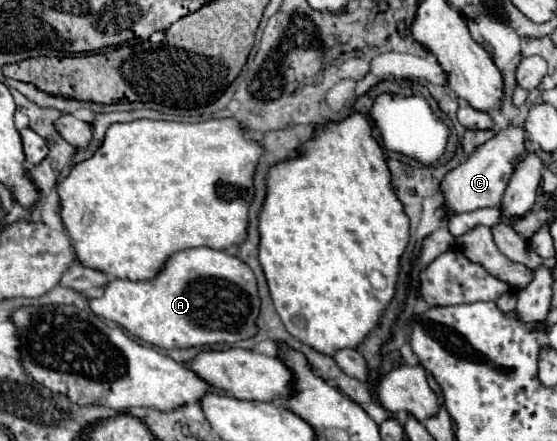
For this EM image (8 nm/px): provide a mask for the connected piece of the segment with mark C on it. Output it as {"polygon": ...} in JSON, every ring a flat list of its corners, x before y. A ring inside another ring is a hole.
{"polygon":[[511,123,507,129,495,133,485,145,481,145,463,165,447,173,447,177,441,183,447,213,465,213,475,211,483,207,499,207,505,187,515,171,517,159,525,153,525,129,519,123]]}

